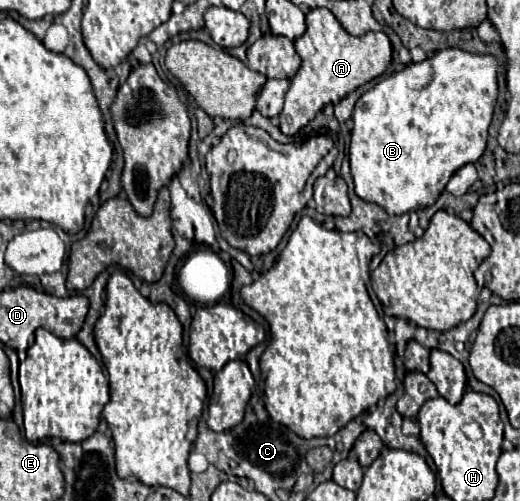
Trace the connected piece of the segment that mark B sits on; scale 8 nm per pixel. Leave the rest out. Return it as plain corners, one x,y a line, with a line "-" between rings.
462,49
436,51
432,57
410,63
366,91
354,107
354,129
350,143
350,169
356,195
378,203
390,215
424,209
444,191
450,175
466,163
474,163
486,149
488,125
492,121
498,83
494,55
474,55

